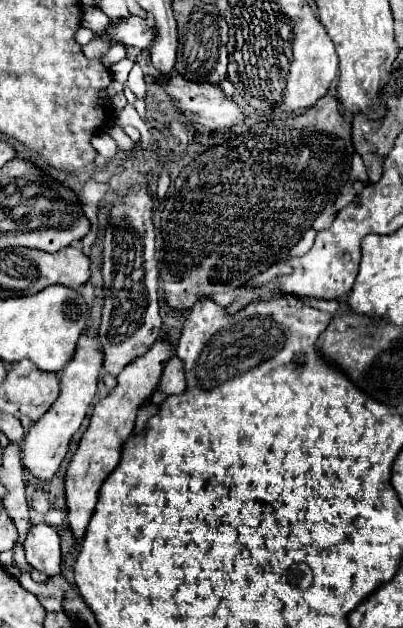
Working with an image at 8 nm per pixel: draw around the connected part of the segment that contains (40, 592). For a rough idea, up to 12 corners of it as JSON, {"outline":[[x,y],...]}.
{"outline":[[20,572],[18,582],[46,612],[64,612],[66,594],[78,592],[64,576],[38,584]]}

